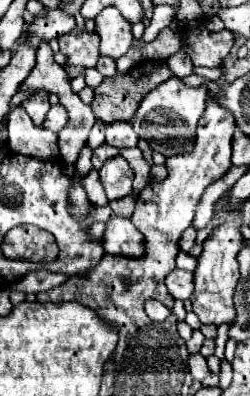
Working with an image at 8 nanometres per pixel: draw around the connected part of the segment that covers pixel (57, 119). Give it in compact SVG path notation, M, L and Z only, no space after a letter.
M56 104L56 106L52 106L50 112L46 114L46 118L44 118L44 128L48 128L48 130L52 130L52 132L58 134L58 132L66 126L66 122L68 122L68 112L64 110L62 104Z

